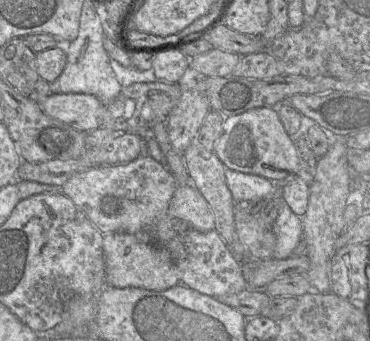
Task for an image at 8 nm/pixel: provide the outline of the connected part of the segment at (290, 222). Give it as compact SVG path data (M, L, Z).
M280 202L273 233L276 238L273 258L290 258L302 239L302 218L297 216L285 202Z

